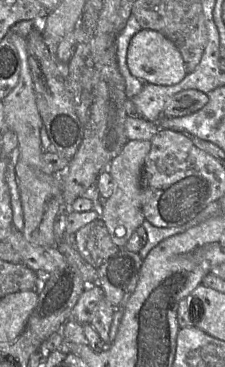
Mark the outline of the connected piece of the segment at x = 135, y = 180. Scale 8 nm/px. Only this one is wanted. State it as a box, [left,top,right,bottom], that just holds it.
[96,140,151,248]

